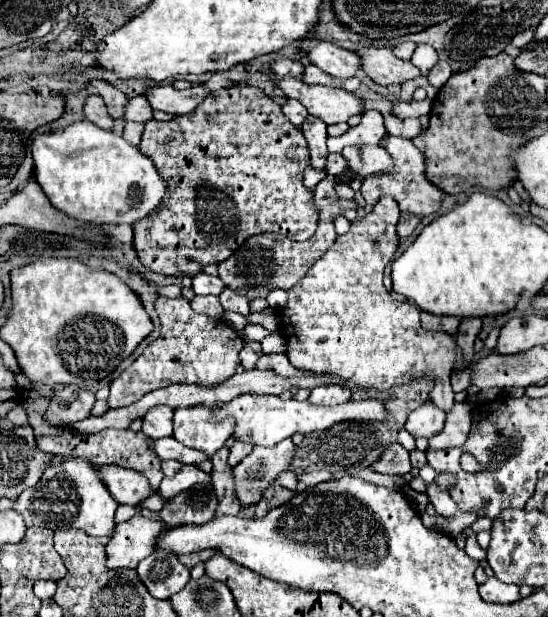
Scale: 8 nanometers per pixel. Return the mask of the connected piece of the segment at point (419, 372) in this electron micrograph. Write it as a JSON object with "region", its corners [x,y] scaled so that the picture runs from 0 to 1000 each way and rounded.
{"region":[[[697,318],[661,357],[642,357],[635,379],[613,382],[609,399],[595,412],[588,412],[588,418],[580,418],[573,431],[566,431],[558,447],[547,451],[536,467],[526,470],[526,493],[511,502],[515,528],[522,535],[533,535],[533,541],[526,545],[522,577],[544,600],[617,606],[631,616],[646,616],[682,632],[708,632],[715,626],[745,622],[748,616],[763,616],[785,606],[796,622],[792,652],[799,652],[799,661],[818,668],[828,655],[821,606],[832,587],[832,548],[818,538],[774,535],[766,528],[763,496],[719,486],[697,457],[701,434],[719,418],[719,408],[726,402],[726,353],[730,340],[719,321]]]}

